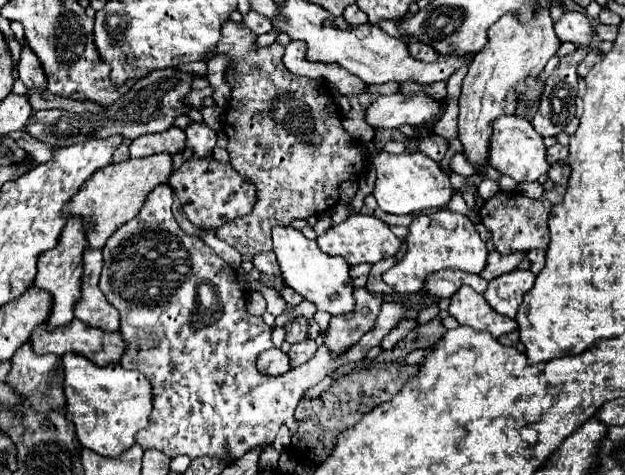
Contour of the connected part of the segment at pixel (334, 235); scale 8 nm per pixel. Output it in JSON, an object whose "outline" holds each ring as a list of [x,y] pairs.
{"outline":[[[349,215],[343,223],[339,223],[337,227],[331,227],[325,231],[325,235],[317,237],[317,245],[323,253],[327,255],[341,255],[349,265],[359,265],[359,263],[377,263],[383,257],[391,257],[399,251],[401,239],[397,239],[393,235],[393,231],[389,229],[387,223],[383,223],[377,217],[369,217],[369,215]]]}

